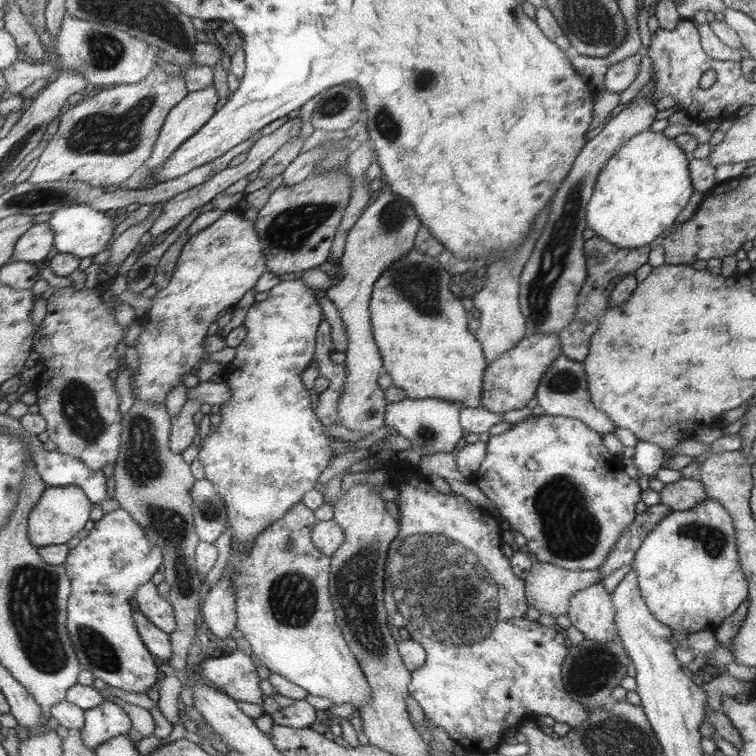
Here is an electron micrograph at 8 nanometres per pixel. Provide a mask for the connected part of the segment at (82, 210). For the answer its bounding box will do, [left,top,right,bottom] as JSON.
[47,203,116,258]

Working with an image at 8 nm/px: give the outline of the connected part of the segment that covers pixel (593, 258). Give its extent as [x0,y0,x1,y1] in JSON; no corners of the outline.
[558,235,653,363]

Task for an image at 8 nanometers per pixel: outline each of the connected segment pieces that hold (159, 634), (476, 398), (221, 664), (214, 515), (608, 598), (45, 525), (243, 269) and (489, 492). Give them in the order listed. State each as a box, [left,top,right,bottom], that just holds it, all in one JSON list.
[[133,611,173,660],[369,249,486,407],[201,648,265,707],[192,479,228,544],[568,583,619,642],[29,486,90,549],[135,207,266,403],[472,414,643,571]]

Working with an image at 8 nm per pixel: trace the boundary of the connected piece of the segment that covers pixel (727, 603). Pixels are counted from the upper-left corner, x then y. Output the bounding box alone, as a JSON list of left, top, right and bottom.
[632,498,749,634]

